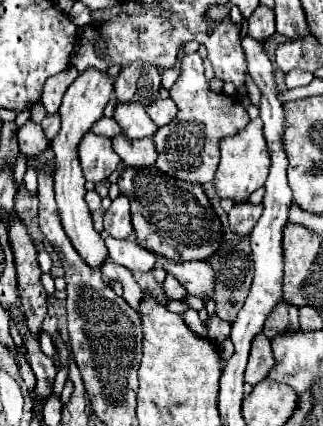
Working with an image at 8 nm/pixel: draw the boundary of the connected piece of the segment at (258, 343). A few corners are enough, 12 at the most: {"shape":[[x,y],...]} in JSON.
{"shape":[[262,333],[251,344],[244,382],[258,384],[274,368],[271,342]]}

